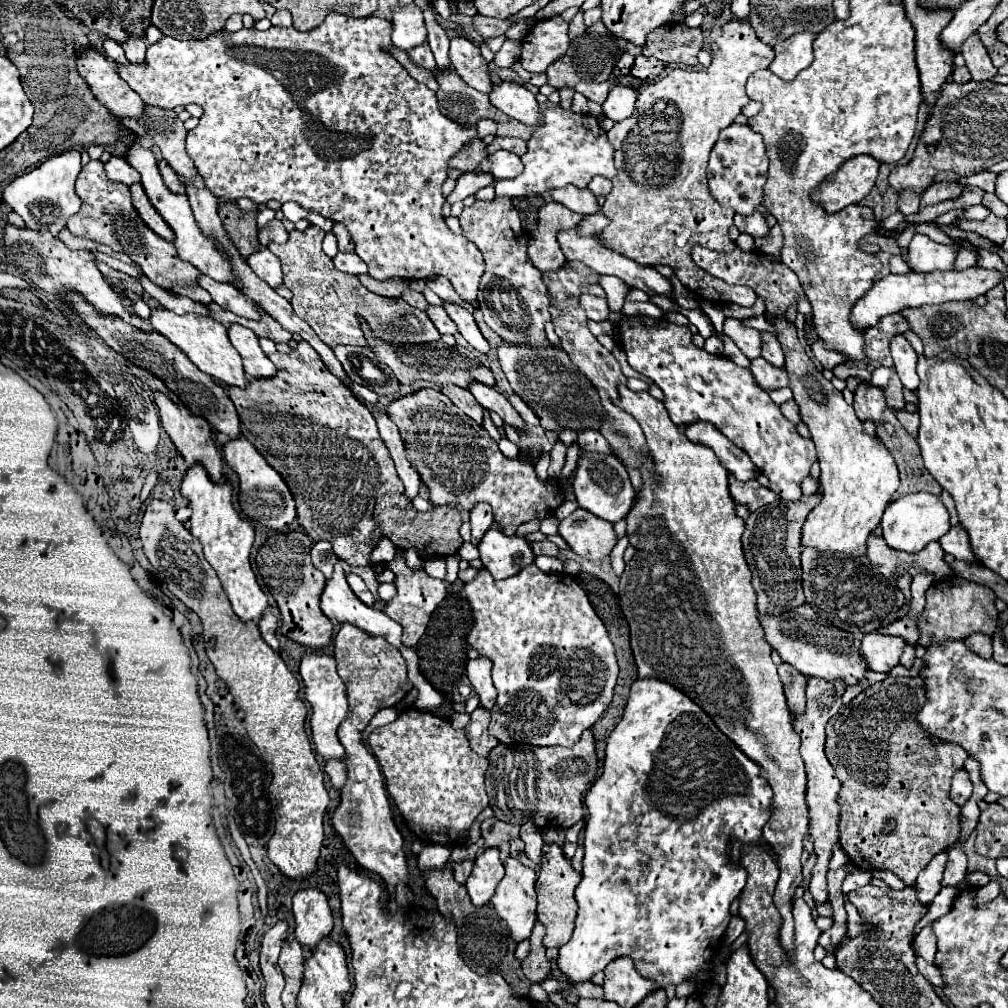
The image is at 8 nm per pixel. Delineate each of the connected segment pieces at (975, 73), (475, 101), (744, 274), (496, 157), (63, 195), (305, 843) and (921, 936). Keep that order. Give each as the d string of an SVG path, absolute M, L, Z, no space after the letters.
M972 35L964 45L962 45L962 55L966 59L966 67L972 73L972 79L994 79L998 75L998 69L992 65L986 47L978 41L976 35Z
M448 69L446 73L436 73L436 79L440 83L440 89L436 93L440 113L454 123L462 127L472 127L480 119L492 119L496 123L510 121L508 115L504 115L490 103L486 93L470 89L452 69Z
M694 245L692 247L692 259L698 267L702 267L704 271L708 271L710 275L714 277L720 277L724 279L726 283L740 283L740 285L748 285L756 291L758 297L764 299L764 305L766 305L766 311L764 311L764 317L768 321L774 321L774 319L780 319L784 317L786 309L792 307L792 305L798 305L800 297L806 297L798 277L790 271L790 267L786 267L784 263L778 263L778 261L772 261L766 253L754 249L754 251L742 251L740 247L736 247L734 251L730 253L720 253L720 251L710 251L710 249L704 249L700 245Z
M496 151L488 155L488 159L480 163L480 167L482 171L490 171L494 179L512 179L524 171L520 157L510 151Z
M74 149L66 151L62 155L56 155L54 159L44 161L30 173L16 177L4 189L2 199L6 205L12 207L12 211L16 211L24 219L28 229L36 233L52 233L54 237L58 237L58 233L66 227L68 217L78 213L80 203L82 203L74 191L74 183L76 183L80 169L82 169L80 151L74 151Z
M152 499L146 505L146 513L142 517L142 525L140 525L140 539L144 543L144 553L148 557L148 561L166 577L168 589L192 611L198 613L198 617L202 619L202 635L204 635L204 645L206 645L206 655L212 661L212 665L216 667L218 677L228 685L230 693L234 695L234 703L236 707L244 709L244 721L246 721L246 731L248 737L254 741L254 745L264 753L264 759L268 761L268 767L272 771L272 785L270 791L276 797L276 811L274 819L276 821L274 834L268 841L268 857L272 859L274 865L278 865L282 869L284 875L288 877L306 877L316 869L316 861L320 855L320 847L322 847L322 839L324 839L324 831L322 831L322 819L324 819L324 811L330 803L328 799L328 791L324 789L324 773L316 761L310 737L306 733L306 715L308 709L304 705L302 699L298 699L298 681L294 679L294 675L290 673L290 669L286 667L284 659L270 649L270 645L260 637L260 629L254 621L240 621L240 617L232 611L232 605L220 585L220 579L216 575L216 571L208 565L204 553L202 553L202 545L198 543L198 539L184 527L184 523L180 523L176 519L176 511L168 501L162 499Z
M926 925L914 939L914 949L918 955L922 955L928 963L934 961L934 955L936 955L936 933L932 931L932 925Z

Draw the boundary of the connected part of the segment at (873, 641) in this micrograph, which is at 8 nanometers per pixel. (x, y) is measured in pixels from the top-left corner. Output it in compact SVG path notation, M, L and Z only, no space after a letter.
M866 633L862 639L862 655L872 671L888 673L892 667L900 663L900 655L906 647L904 637L882 635L882 633Z

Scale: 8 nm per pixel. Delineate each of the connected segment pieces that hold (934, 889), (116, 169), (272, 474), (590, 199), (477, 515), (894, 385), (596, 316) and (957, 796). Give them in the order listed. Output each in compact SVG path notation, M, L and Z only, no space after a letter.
M942 851L938 853L926 869L922 869L922 873L918 875L918 881L916 881L916 893L918 893L918 901L924 903L924 905L930 905L932 899L938 895L938 891L942 889L942 873L944 873L944 867L946 867L946 861L948 861L948 855Z
M112 157L104 165L104 171L106 171L106 177L110 181L120 181L120 183L126 183L126 185L134 185L134 183L140 181L140 173L134 171L132 165L122 157Z
M246 437L232 439L232 441L228 441L224 445L224 459L228 461L228 465L240 477L240 495L238 495L238 501L240 501L242 511L250 519L260 521L262 525L266 525L270 529L288 531L290 525L298 519L298 511L296 511L294 495L290 493L286 481L282 479L282 475L268 465L268 461L260 455L260 451Z
M566 185L562 189L554 189L552 199L566 205L570 211L576 211L582 215L592 215L600 211L596 195L590 193L590 189L576 189L574 185Z
M486 503L476 505L470 511L470 525L472 525L472 543L478 545L484 537L484 533L494 525L494 515L492 515L490 505L486 505Z
M892 377L886 387L886 403L888 407L894 407L894 409L902 409L906 403L902 397L902 383L898 377Z
M582 295L578 299L580 307L586 311L586 315L594 321L602 321L602 319L608 319L608 305L606 305L606 299L602 297L596 297L596 295Z
M958 769L952 777L952 789L950 789L950 797L954 803L964 805L972 795L972 781L968 777L966 769Z

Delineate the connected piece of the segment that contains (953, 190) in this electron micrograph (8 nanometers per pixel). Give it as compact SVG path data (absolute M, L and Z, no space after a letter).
M938 181L932 183L926 191L920 195L920 207L928 207L934 203L940 203L944 199L956 199L962 193L962 185L952 183L952 181Z

